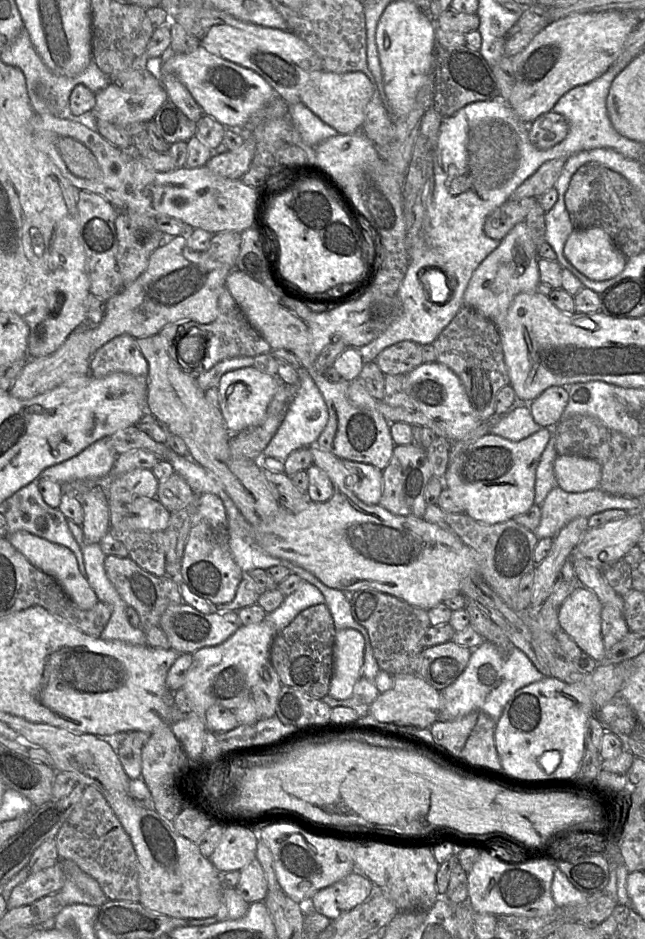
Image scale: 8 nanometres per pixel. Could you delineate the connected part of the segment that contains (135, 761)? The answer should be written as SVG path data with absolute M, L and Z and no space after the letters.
M143 731L119 732L104 737L104 741L116 750L123 769L131 780L141 777L141 753L148 738L149 734Z

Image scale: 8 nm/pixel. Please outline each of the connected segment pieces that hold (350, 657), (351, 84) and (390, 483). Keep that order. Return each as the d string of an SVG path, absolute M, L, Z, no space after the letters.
M353 629L336 631L333 674L329 695L338 700L351 697L355 683L362 677L365 639Z
M322 70L311 75L302 88L300 101L337 133L350 134L361 128L365 107L373 93L373 80L362 72L334 73Z
M415 444L395 446L390 462L382 473L382 495L378 504L395 515L423 518L428 505L425 490L433 476L426 451Z

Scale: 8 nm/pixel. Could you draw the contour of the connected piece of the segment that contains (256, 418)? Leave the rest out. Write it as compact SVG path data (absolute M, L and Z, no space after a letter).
M245 367L225 373L217 387L219 410L231 434L257 426L267 416L267 408L279 385L279 378L264 373L255 367Z

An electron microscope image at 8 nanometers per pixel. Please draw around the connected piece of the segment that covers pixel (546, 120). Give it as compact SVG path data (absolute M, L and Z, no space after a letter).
M553 111L540 115L528 124L530 142L540 150L548 150L563 141L569 132L567 119Z

